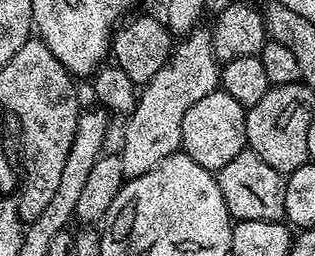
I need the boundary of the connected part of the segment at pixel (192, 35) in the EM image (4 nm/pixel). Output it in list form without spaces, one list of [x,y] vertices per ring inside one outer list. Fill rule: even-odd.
[[[207,27],[195,28],[173,47],[162,70],[139,89],[136,108],[126,117],[124,149],[118,152],[125,177],[146,174],[146,170],[154,170],[158,162],[181,151],[182,118],[186,118],[186,110],[190,110],[194,102],[220,88],[220,69],[212,49],[212,34]]]

